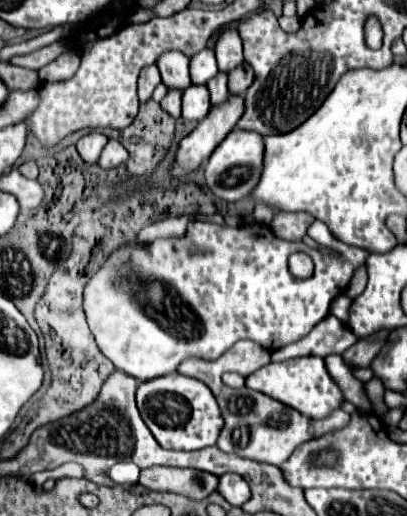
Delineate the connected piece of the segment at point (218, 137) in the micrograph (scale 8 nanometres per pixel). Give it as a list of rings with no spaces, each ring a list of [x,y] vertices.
[[[229,94],[223,104],[211,106],[209,114],[197,124],[197,128],[181,140],[173,174],[187,174],[189,170],[199,168],[211,156],[211,152],[225,140],[225,136],[235,128],[235,124],[243,116],[243,102],[243,96]]]

